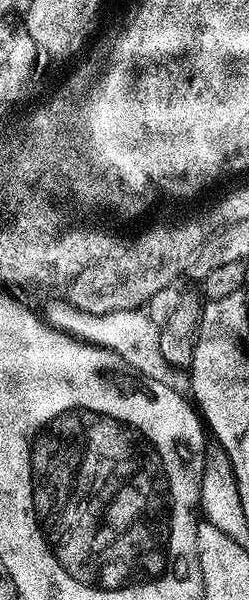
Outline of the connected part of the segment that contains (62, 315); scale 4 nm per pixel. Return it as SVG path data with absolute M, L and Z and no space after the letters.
M59 296L47 303L43 310L41 309L41 314L54 330L62 330L80 342L88 342L92 346L111 351L130 366L134 373L141 374L144 378L152 378L161 384L176 388L182 387L182 382L184 385L184 375L182 378L179 375L182 373L177 372L176 367L170 366L165 356L161 356L160 323L154 322L142 309L91 315L67 302L66 297Z

